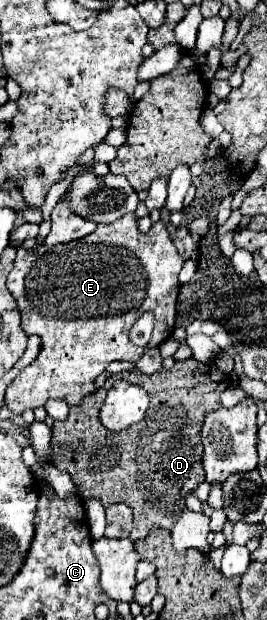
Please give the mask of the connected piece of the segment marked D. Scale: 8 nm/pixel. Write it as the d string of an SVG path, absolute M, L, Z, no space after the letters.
M189 358L187 362L175 362L175 366L171 370L161 368L157 374L151 374L151 376L129 371L121 372L120 376L133 384L149 388L151 404L149 404L147 416L141 422L137 422L121 432L107 430L97 420L99 404L101 404L103 392L105 392L105 388L101 388L101 390L93 392L91 396L85 396L79 406L73 406L69 410L69 418L65 422L53 424L53 436L51 436L53 458L51 458L51 462L59 470L65 470L71 474L83 500L89 500L89 498L101 500L103 508L107 508L107 504L117 504L117 502L125 502L127 506L131 506L134 527L129 538L135 542L139 538L147 536L155 528L171 530L175 520L179 518L179 512L183 512L183 508L185 508L185 496L189 492L193 492L199 486L199 482L205 480L203 466L201 466L203 446L199 440L199 432L201 432L205 414L221 408L219 394L229 386L229 382L227 382L225 374L217 372L213 362L197 364L197 360L193 360L193 358Z

